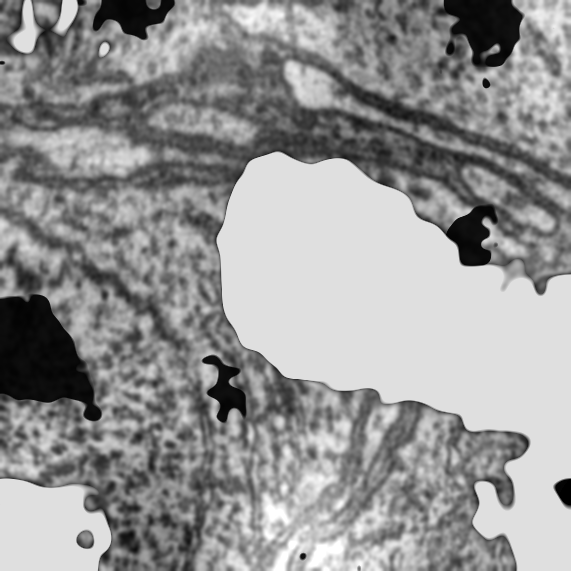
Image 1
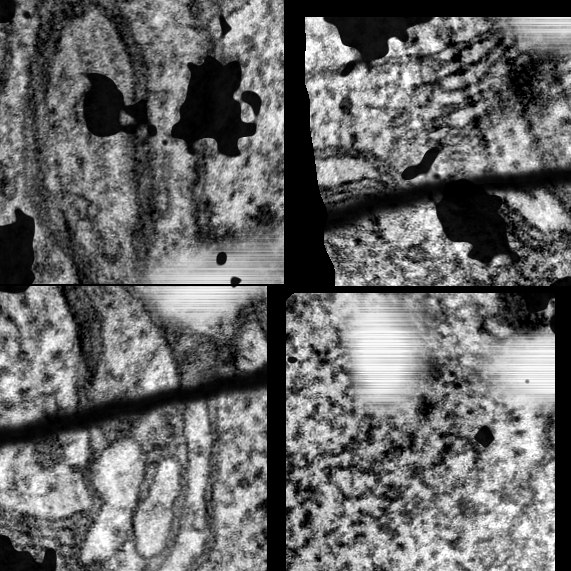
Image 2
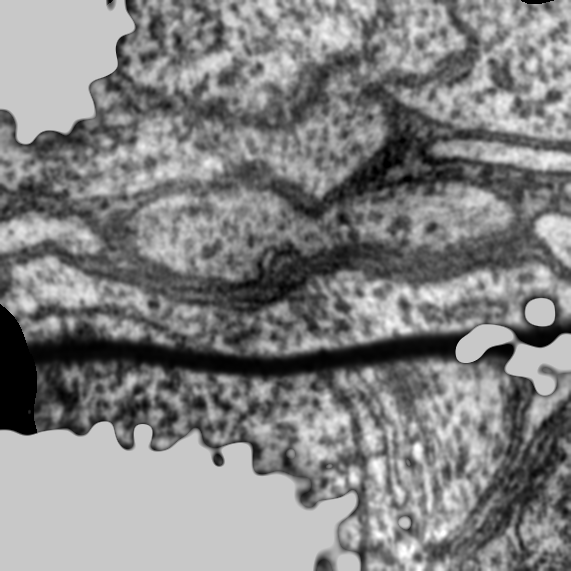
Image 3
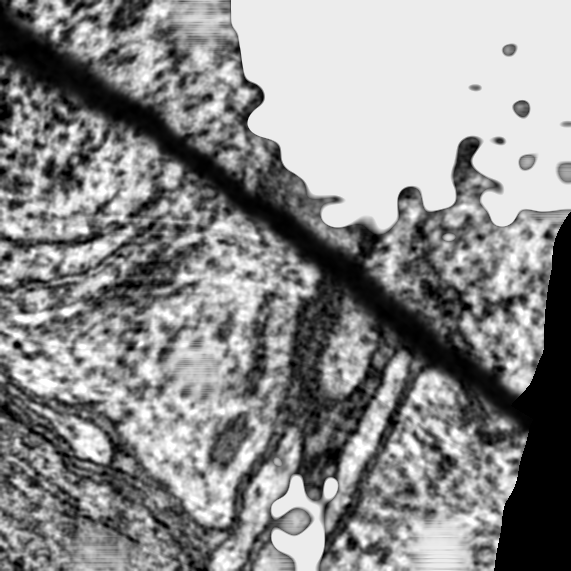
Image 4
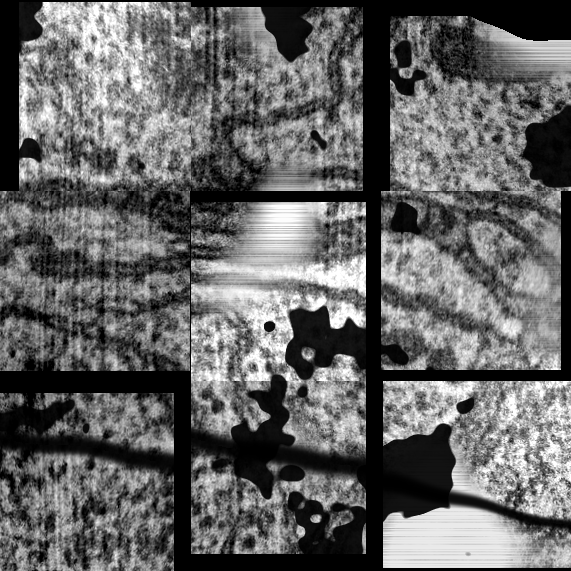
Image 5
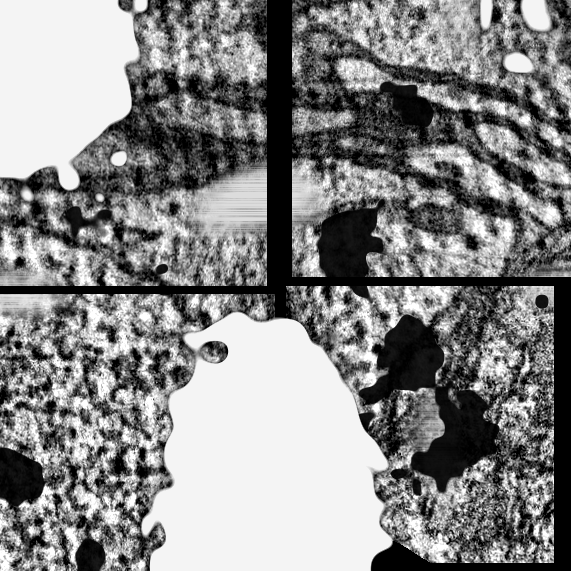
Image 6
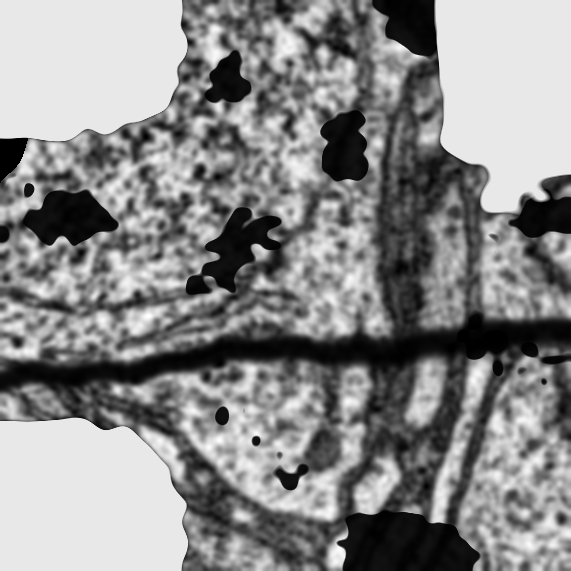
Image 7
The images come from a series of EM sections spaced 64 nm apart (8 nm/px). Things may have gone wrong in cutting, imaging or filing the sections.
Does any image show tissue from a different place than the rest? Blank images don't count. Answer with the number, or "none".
none

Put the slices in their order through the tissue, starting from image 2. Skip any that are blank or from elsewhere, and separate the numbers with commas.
2, 3, 4, 7, 6, 1, 5

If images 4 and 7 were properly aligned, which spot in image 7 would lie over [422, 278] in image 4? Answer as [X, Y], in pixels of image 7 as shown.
[534, 281]

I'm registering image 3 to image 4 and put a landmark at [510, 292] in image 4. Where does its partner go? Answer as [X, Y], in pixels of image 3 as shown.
[280, 1]

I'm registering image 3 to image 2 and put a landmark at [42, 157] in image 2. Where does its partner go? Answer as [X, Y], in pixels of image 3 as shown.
[230, 296]

